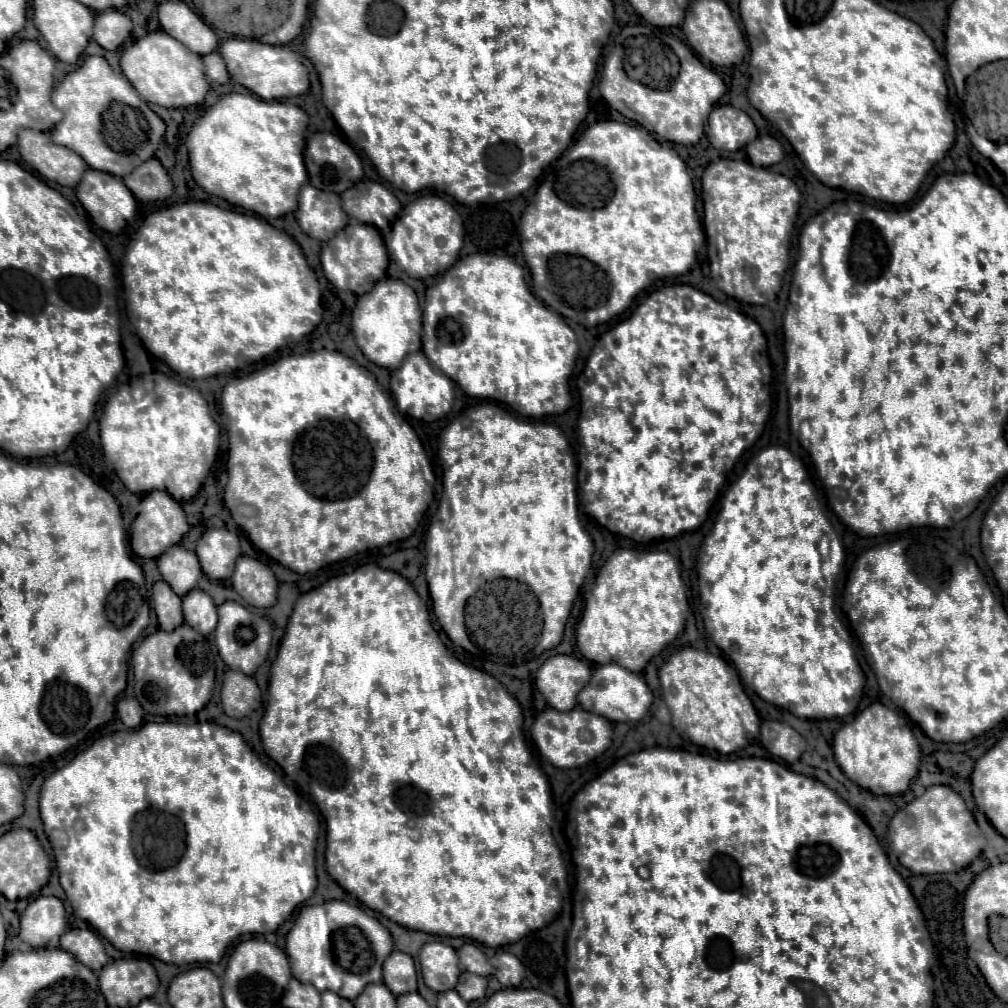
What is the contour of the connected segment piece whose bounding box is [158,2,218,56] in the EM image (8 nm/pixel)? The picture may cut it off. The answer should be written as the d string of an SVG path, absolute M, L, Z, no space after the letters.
M164 2L158 6L158 20L166 34L204 56L218 48L214 30L204 24L184 2Z

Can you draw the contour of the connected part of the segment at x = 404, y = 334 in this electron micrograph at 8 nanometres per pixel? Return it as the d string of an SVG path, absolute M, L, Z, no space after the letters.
M384 278L376 282L376 286L356 302L356 308L352 312L352 332L356 344L368 360L388 370L400 368L402 360L422 346L422 310L418 306L416 292L402 280Z

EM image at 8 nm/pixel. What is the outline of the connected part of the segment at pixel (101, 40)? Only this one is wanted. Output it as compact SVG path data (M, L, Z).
M106 10L96 16L94 40L104 50L118 50L132 32L132 20L118 10Z

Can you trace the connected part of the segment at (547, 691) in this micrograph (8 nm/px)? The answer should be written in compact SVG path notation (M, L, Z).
M556 654L548 658L536 672L536 688L556 710L572 710L578 692L588 684L592 670L574 656Z

